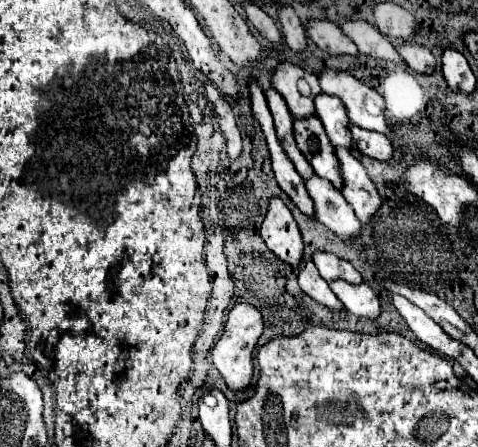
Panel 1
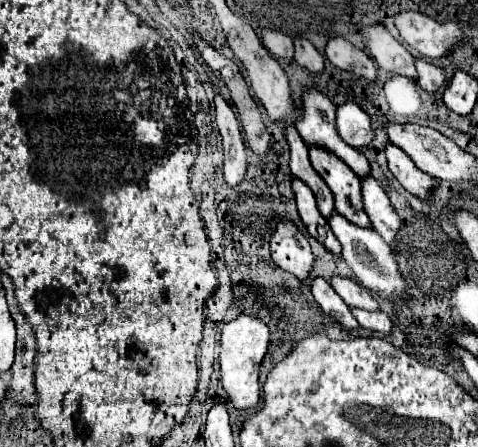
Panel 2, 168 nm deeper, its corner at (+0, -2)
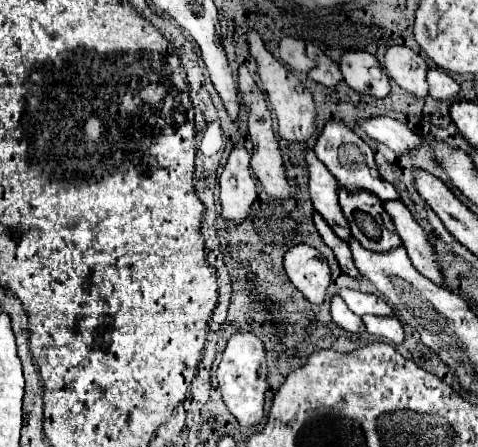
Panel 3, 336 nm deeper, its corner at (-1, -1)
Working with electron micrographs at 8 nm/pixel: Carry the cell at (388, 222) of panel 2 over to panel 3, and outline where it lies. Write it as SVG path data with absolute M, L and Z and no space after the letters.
M387 200L387 202L383 202L383 208L391 216L395 230L397 230L399 238L403 240L403 248L407 250L417 272L421 272L425 278L433 280L435 284L443 284L439 266L435 262L433 246L431 246L429 238L425 236L423 228L415 222L411 212L407 210L407 206L401 200Z

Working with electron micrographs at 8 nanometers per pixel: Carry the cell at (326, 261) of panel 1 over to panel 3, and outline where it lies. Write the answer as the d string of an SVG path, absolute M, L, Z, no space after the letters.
M341 288L339 296L345 300L349 310L355 312L357 316L363 316L363 314L391 316L393 314L393 310L387 306L387 302L379 296L375 296L375 294L363 294L363 292L357 292L357 290Z

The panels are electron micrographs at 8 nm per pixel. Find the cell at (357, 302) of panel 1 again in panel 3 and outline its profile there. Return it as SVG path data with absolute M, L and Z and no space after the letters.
M363 316L363 324L369 334L381 336L393 344L403 342L403 326L397 316Z

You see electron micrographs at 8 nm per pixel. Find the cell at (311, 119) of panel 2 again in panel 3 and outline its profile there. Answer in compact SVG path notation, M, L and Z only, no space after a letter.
M343 120L325 122L321 134L315 140L313 152L327 166L327 170L339 180L339 184L343 188L347 188L347 190L369 190L375 196L379 196L381 200L397 200L399 198L397 190L379 176L379 170L377 170L375 160L373 160L373 150L351 128L347 128L347 124Z

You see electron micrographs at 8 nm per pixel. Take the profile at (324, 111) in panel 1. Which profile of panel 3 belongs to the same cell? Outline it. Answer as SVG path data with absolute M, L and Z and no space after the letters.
M377 116L377 118L369 118L369 120L359 120L355 124L355 132L359 132L359 134L363 132L371 140L387 144L389 148L393 148L395 152L401 152L401 154L407 154L411 148L421 144L417 132L409 130L399 120L385 118L385 116Z

